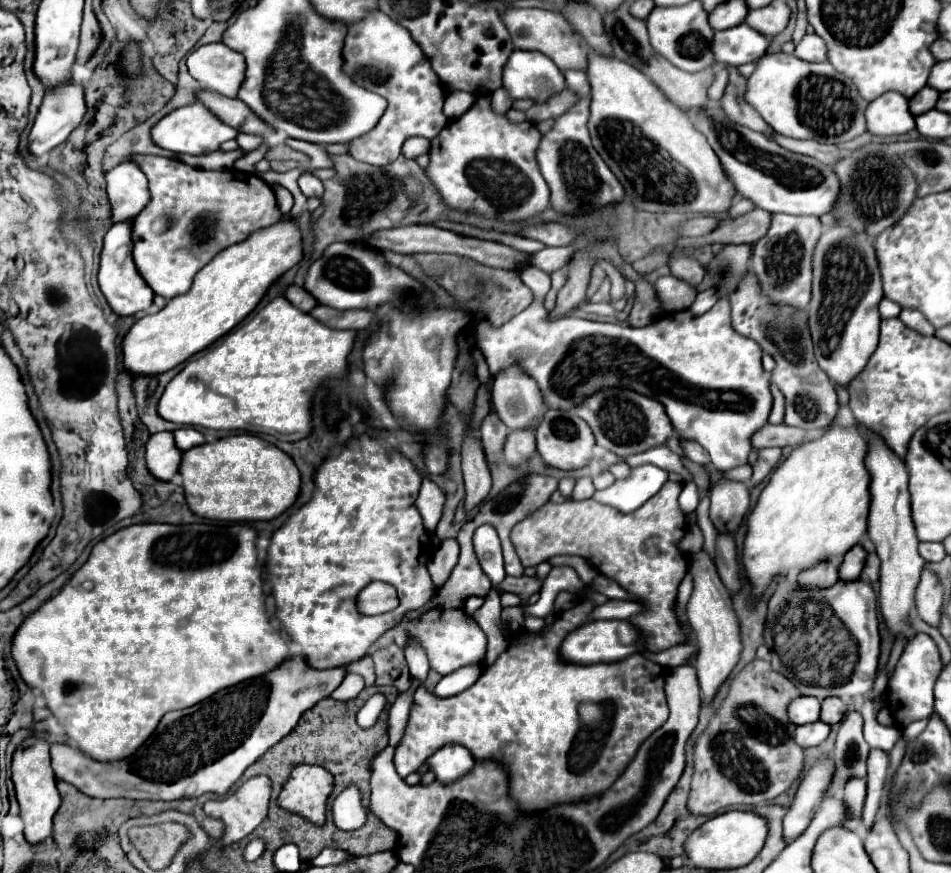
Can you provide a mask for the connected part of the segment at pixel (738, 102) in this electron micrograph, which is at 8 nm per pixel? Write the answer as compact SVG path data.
M728 68L730 72L730 82L728 82L728 88L726 88L726 96L722 98L722 108L726 110L728 118L732 118L732 122L736 124L742 124L742 126L748 126L750 130L754 132L760 132L764 134L766 138L772 138L774 136L774 130L760 118L760 114L748 106L744 102L744 84L746 84L746 78L742 78L736 68Z

